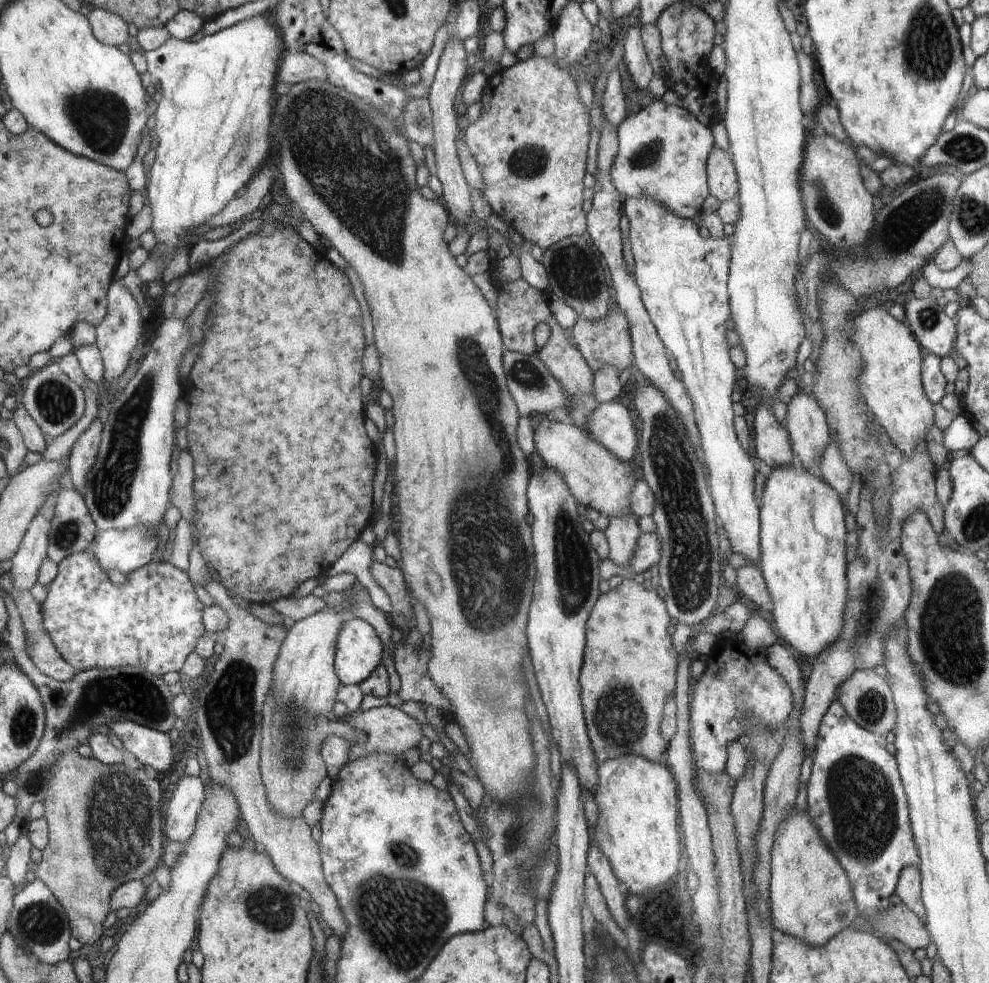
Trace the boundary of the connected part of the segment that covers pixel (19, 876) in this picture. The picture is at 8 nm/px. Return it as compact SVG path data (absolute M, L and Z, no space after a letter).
M23 830L16 843L7 849L5 875L16 885L24 886L27 883L26 874L32 865L30 850L33 846Z

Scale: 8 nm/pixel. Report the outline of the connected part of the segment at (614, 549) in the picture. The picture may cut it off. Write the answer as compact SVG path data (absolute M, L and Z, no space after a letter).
M620 515L608 518L604 531L609 544L609 557L618 566L629 566L634 554L637 538L642 534L634 515Z

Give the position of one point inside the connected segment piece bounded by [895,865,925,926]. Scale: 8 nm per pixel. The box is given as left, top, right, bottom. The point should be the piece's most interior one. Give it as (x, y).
(908, 889)

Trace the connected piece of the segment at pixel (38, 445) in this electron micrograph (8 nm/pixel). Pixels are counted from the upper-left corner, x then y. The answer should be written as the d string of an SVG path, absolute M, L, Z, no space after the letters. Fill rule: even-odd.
M23 380L21 389L14 395L16 408L13 410L13 421L22 435L24 444L30 452L40 452L46 450L45 434L42 429L34 422L34 419L27 413L23 405L23 395L26 390L26 380Z

